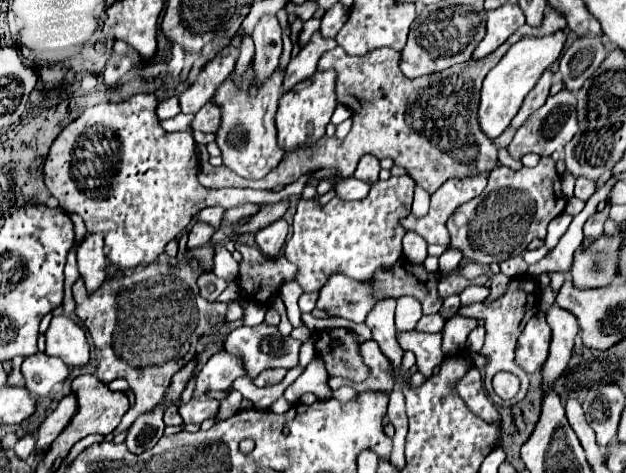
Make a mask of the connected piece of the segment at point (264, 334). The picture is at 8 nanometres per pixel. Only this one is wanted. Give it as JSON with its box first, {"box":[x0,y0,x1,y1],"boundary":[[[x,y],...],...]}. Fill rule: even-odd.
{"box":[223,323,301,379],"boundary":[[[261,323],[257,327],[247,327],[247,325],[237,327],[235,331],[231,331],[227,335],[227,339],[223,343],[225,353],[231,353],[243,361],[243,369],[247,369],[249,379],[255,379],[257,373],[261,373],[263,369],[269,369],[269,367],[293,369],[297,365],[299,347],[301,347],[301,341],[295,341],[293,337],[283,337],[277,327],[269,327],[267,323]]]}

